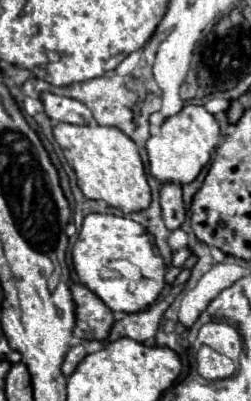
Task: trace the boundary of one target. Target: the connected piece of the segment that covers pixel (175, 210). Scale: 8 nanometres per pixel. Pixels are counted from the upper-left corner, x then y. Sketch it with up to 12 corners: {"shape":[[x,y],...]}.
{"shape":[[164,183],[160,207],[166,227],[178,229],[186,219],[182,187]]}

